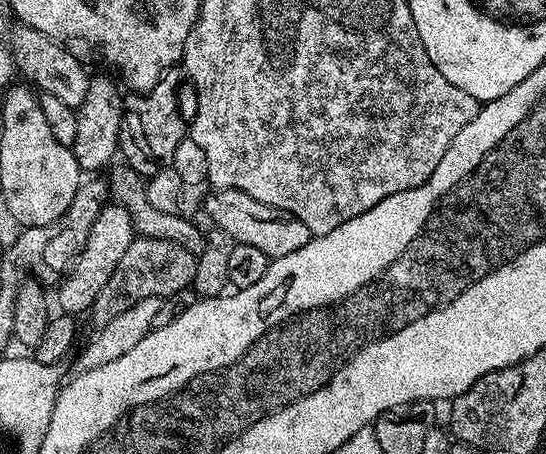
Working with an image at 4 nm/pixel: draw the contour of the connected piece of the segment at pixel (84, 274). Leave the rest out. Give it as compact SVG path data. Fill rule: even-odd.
M108 204L96 216L96 224L90 233L90 239L86 242L86 249L78 257L72 269L61 279L62 287L58 290L58 302L61 309L71 316L85 315L90 309L90 305L100 296L100 288L108 284L108 276L116 272L116 264L124 257L124 252L128 249L128 244L136 236L134 221L132 216L117 204Z

